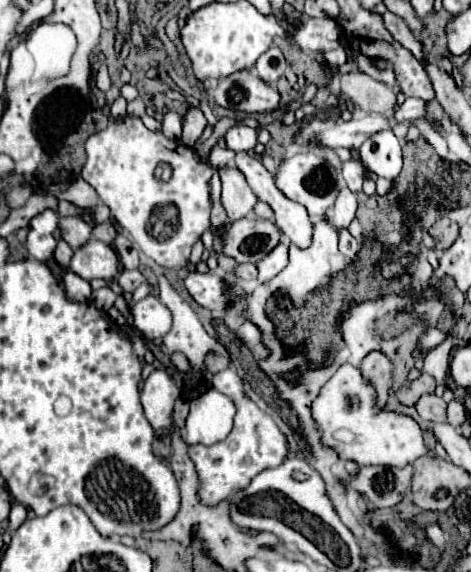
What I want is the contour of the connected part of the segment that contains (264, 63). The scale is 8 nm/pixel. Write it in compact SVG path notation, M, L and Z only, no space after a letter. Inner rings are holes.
M273 45L269 47L255 63L255 71L261 79L269 81L269 83L275 83L283 71L285 71L285 59L283 59L283 53Z

